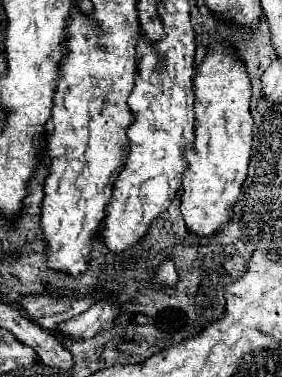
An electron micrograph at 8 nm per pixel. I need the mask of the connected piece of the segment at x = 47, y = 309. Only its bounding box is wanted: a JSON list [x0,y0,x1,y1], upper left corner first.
[21,296,95,330]

